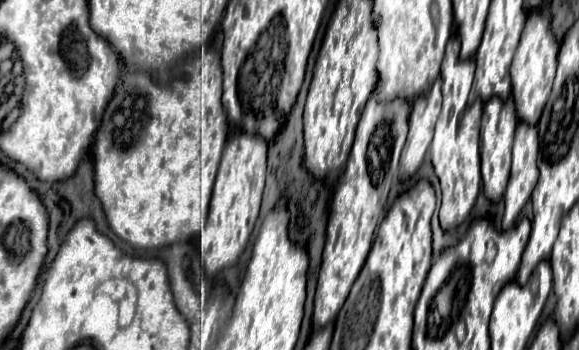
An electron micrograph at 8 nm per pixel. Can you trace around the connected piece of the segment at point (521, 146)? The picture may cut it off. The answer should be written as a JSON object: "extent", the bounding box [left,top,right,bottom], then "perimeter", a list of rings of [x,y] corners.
{"extent":[504,122,538,228],"perimeter":[[[518,122],[514,134],[514,148],[512,148],[512,170],[510,182],[504,194],[504,228],[512,228],[522,206],[528,202],[536,182],[538,182],[538,130],[532,124]]]}

